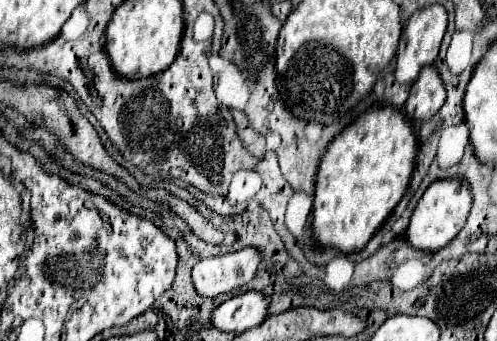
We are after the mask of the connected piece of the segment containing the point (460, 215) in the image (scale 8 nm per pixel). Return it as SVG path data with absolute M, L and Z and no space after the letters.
M441 179L435 181L427 187L427 191L423 193L423 197L419 199L409 227L405 231L407 241L421 251L439 251L441 247L445 247L465 225L465 219L469 215L471 209L471 191L469 191L469 183L465 179Z

